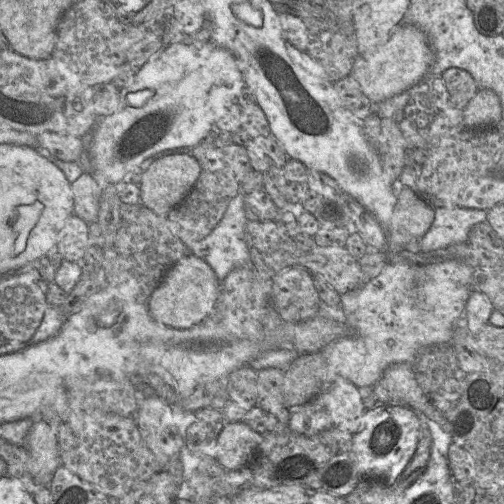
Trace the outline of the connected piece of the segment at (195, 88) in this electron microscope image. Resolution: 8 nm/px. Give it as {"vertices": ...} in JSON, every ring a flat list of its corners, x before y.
{"vertices":[[177,42,163,46,160,52,140,67,135,72,131,81,120,90,116,109,112,113,99,118,94,128,91,130,93,131,93,139,91,145,88,146,91,171,102,184,118,185,124,181,129,172,140,167,140,165,149,158,168,155,168,152,172,150,191,150,214,131,216,121,225,113,228,107,237,102,237,98,244,86,245,81,243,74,233,54,230,51,215,45,213,42,205,44]]}

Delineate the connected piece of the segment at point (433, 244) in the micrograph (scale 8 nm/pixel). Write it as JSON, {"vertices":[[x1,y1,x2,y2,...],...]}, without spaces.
{"vertices":[[436,207,430,229,418,241,419,254,431,254,465,242,471,229,487,220,487,211,464,207]]}

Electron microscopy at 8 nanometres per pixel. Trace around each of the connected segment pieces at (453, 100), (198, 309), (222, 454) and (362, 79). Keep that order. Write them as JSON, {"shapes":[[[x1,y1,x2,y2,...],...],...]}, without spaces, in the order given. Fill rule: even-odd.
{"shapes":[[[451,67,446,69,441,77,446,85,449,104,463,109,478,91,477,84,469,72]],[[188,253,165,273,147,301,152,318,175,329,187,329,201,323,212,311,220,293,221,281,201,258]],[[228,422,215,444,215,459,225,469,239,469,255,457,262,435,244,422]],[[401,23,392,33,388,41,382,45,371,57,358,56,353,63,350,76,352,76,360,85,364,94,373,104,380,103,392,96,421,82,429,73,433,60,433,52,423,32,413,26]]]}

